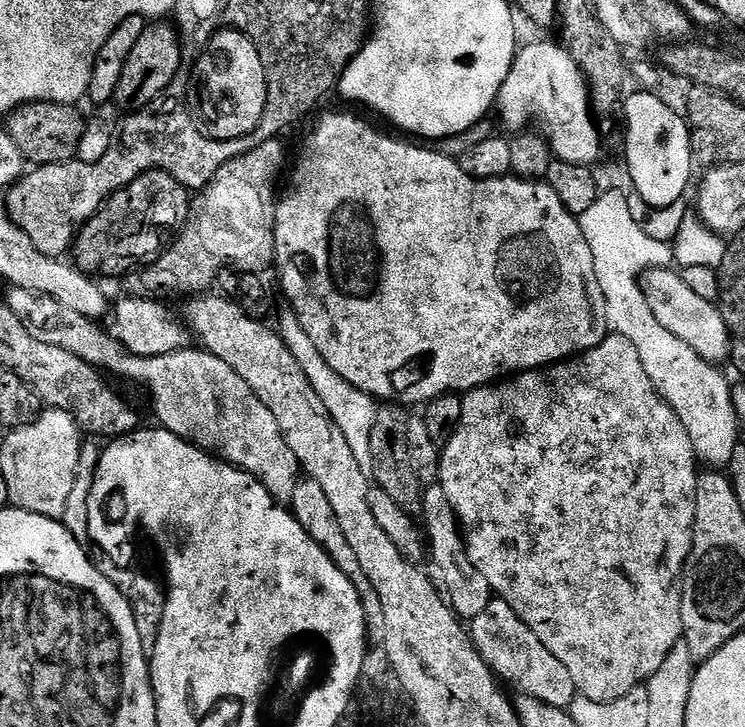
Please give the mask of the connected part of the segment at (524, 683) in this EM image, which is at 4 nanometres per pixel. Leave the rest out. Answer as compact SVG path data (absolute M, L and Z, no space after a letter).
M489 603L487 612L478 614L470 621L470 640L476 643L475 651L488 663L493 673L501 681L509 680L517 684L521 693L537 696L543 704L563 709L567 709L576 698L578 693L574 680L566 666L536 642L535 634L512 613L509 604Z

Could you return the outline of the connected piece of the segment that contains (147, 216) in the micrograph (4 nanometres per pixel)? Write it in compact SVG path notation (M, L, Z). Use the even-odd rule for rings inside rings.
M145 174L120 188L108 199L108 203L92 216L75 237L75 267L89 274L96 272L127 273L135 260L155 257L161 251L160 228L176 220L176 204L164 193L165 177ZM104 240L104 242L102 242ZM129 267L129 268L128 268ZM128 268L128 269L127 269Z

